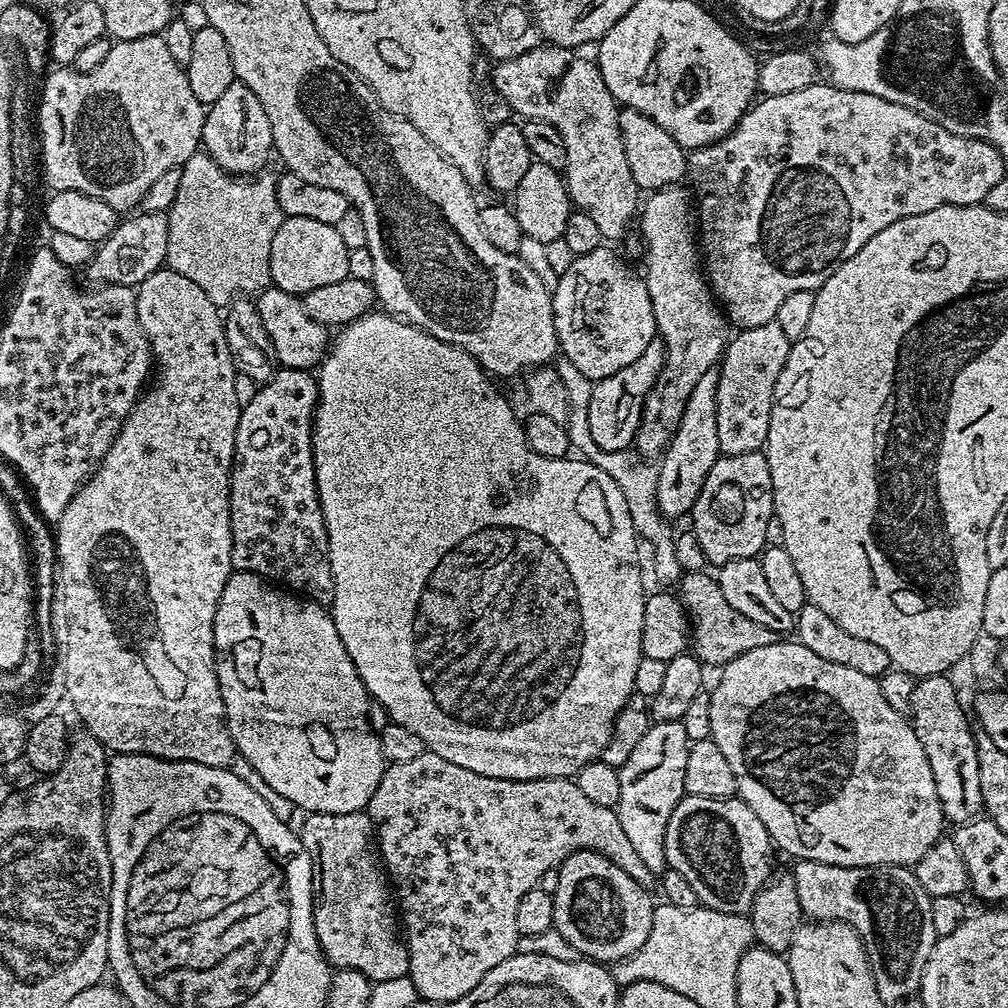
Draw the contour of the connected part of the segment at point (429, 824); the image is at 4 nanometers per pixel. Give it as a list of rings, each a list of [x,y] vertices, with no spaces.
[[[425,750],[411,762],[385,767],[366,811],[376,827],[380,858],[402,913],[408,945],[407,975],[414,982],[417,997],[429,1000],[434,1006],[470,994],[494,966],[516,955],[520,937],[518,902],[522,894],[537,887],[542,874],[559,869],[570,854],[597,852],[614,862],[618,870],[626,870],[642,887],[652,890],[658,884],[657,876],[646,870],[646,862],[642,862],[622,830],[615,808],[598,806],[586,798],[572,778],[490,778],[486,774],[474,774],[466,766],[454,766],[454,762],[446,762],[437,752]]]

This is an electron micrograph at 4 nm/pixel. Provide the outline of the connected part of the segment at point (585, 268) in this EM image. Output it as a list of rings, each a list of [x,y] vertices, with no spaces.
[[[601,246],[594,249],[592,253],[582,254],[573,258],[570,262],[569,269],[561,276],[556,277],[556,287],[551,289],[554,326],[556,327],[556,343],[559,351],[567,363],[578,366],[578,370],[582,370],[582,374],[586,374],[586,378],[593,382],[606,378],[610,374],[618,374],[618,370],[622,370],[622,366],[630,366],[630,362],[634,362],[634,358],[640,357],[642,350],[646,350],[646,346],[650,346],[650,342],[657,339],[658,336],[656,319],[654,318],[654,306],[650,302],[650,294],[648,293],[648,287],[646,286],[643,275],[637,269],[635,272],[618,253],[611,252],[608,248],[611,247]]]

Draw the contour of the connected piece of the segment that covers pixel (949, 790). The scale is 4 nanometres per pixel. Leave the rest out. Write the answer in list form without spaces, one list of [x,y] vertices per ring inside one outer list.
[[[945,675],[917,679],[910,713],[911,726],[918,734],[918,742],[922,742],[922,750],[926,750],[930,770],[934,770],[934,782],[938,786],[945,821],[953,825],[977,819],[984,812],[982,778],[978,778],[976,735],[969,713],[968,716],[964,713],[956,692],[957,685],[950,683]]]

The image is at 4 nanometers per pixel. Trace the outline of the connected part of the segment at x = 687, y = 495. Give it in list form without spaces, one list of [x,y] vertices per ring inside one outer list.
[[[715,371],[702,374],[690,390],[690,398],[686,398],[686,406],[682,410],[682,422],[678,422],[678,430],[672,435],[668,447],[663,449],[664,461],[658,464],[656,481],[656,507],[665,517],[687,517],[692,511],[694,502],[706,482],[706,474],[710,474],[710,466],[722,454],[718,446],[718,398],[716,397]]]

